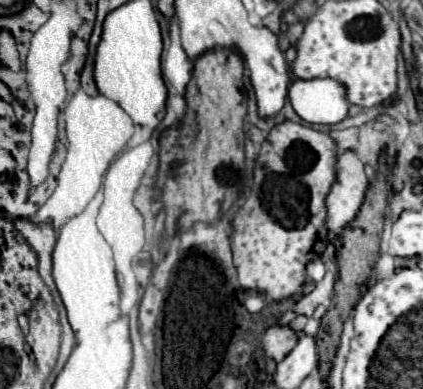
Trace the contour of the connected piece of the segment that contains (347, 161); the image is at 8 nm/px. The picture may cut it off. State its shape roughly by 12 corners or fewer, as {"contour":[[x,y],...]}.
{"contour":[[354,151],[338,157],[328,193],[328,229],[336,235],[356,217],[368,191]]}

